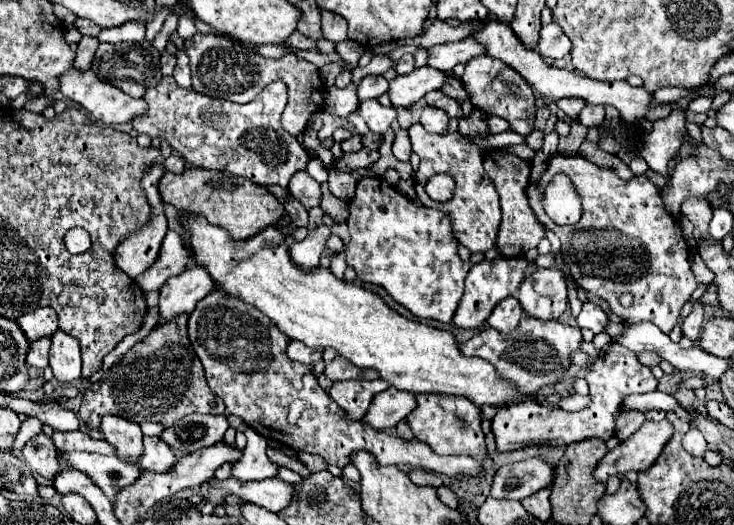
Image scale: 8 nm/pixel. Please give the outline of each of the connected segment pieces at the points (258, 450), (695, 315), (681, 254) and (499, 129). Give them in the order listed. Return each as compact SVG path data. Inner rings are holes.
M251 427L245 429L247 447L239 461L233 463L233 477L239 481L261 481L267 477L277 477L279 465L271 463L265 455L265 439Z
M695 303L691 315L687 319L683 319L683 323L681 323L681 333L695 343L693 347L699 347L701 323L703 323L703 305L701 303Z
M557 153L549 157L539 185L529 183L527 197L537 219L561 239L563 261L579 289L605 299L613 313L627 323L651 321L663 333L671 333L681 307L691 299L697 285L689 263L689 245L685 243L681 225L671 213L667 213L659 189L647 179L647 175L623 181L611 169L601 169L581 155ZM555 173L567 173L581 195L583 217L575 225L553 223L541 207L541 191L545 191ZM621 293L631 293L635 297L631 307L619 303Z
M485 117L485 123L487 123L487 129L489 129L489 133L503 133L503 131L507 131L509 129L509 125L507 125L507 121L503 121L503 119L499 119L499 117Z

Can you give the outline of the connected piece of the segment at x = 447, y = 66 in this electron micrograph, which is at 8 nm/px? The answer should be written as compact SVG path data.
M467 37L455 43L443 43L429 49L429 65L449 73L457 63L467 63L473 57L487 55L483 45L475 37Z

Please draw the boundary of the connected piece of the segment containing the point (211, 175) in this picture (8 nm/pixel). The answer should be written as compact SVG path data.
M187 167L181 175L165 173L159 181L159 193L163 203L189 215L205 217L209 223L223 227L235 241L245 241L283 217L283 205L265 187L223 171Z

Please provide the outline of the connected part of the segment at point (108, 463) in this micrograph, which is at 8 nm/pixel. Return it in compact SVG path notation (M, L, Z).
M63 453L63 461L69 469L79 469L87 473L87 477L91 477L91 481L95 481L95 485L99 485L99 489L103 489L103 493L107 493L111 501L115 501L115 495L125 485L131 485L141 475L139 467L123 463L117 457L99 453Z

